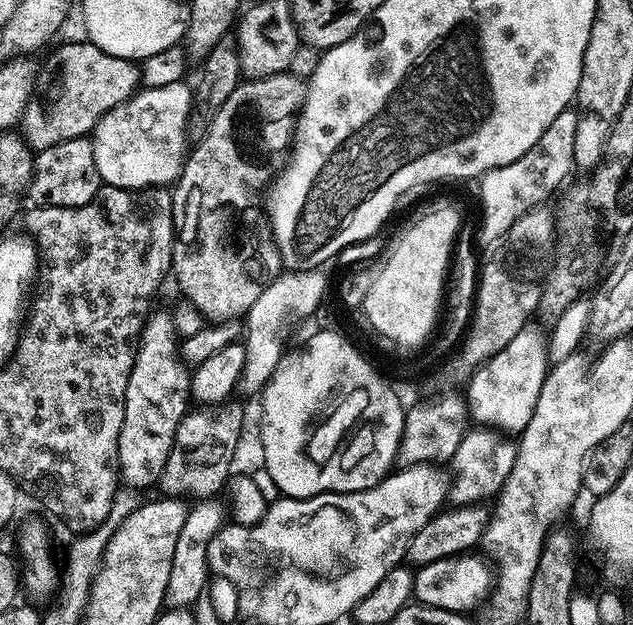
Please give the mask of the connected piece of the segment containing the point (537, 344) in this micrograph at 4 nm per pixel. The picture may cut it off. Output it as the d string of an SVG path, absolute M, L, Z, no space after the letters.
M527 326L468 377L467 416L474 425L501 434L520 434L524 430L531 421L539 390L543 390L545 375L551 367L546 343L546 333L540 327Z

